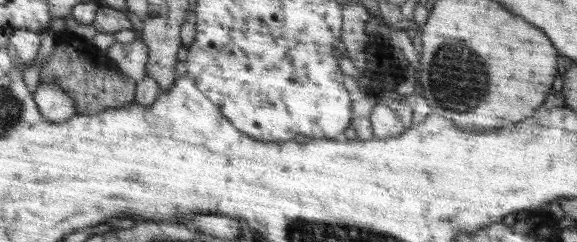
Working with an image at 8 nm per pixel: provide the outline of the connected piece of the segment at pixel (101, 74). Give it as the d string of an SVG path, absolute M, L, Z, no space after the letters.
M55 32L58 43L47 57L38 76L39 83L55 82L72 100L77 114L96 114L109 108L128 106L135 100L138 82L112 64L102 50L90 46L89 41L74 40L74 32Z

